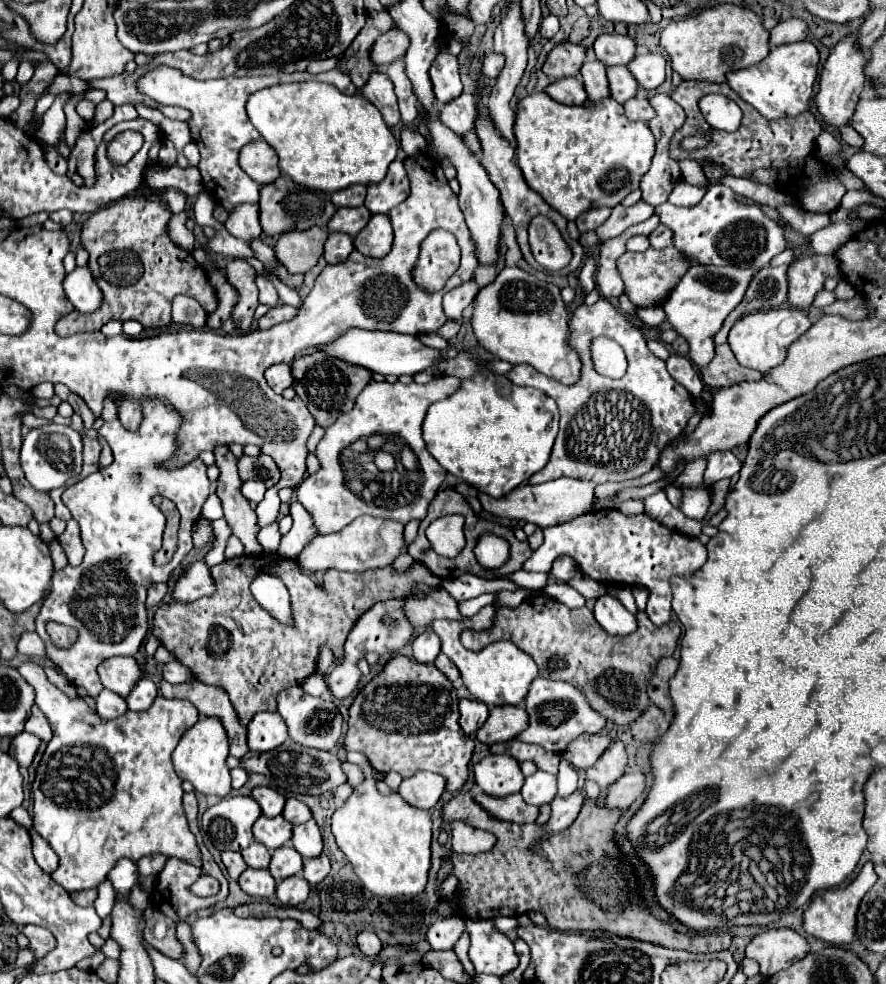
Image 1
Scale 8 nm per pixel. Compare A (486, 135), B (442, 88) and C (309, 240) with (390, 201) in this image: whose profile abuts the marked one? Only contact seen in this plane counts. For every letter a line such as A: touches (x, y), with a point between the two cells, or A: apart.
A: apart
B: apart
C: apart

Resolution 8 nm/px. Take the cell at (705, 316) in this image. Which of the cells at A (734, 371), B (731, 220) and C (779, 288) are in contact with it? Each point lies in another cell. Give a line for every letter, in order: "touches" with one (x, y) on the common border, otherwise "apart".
A: touches (710, 360)
B: touches (724, 265)
C: touches (733, 309)

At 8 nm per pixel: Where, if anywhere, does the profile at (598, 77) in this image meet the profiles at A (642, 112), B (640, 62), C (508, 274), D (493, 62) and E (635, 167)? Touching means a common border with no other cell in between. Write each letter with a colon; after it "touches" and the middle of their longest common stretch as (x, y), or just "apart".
A: apart
B: apart
C: apart
D: apart
E: touches (597, 100)

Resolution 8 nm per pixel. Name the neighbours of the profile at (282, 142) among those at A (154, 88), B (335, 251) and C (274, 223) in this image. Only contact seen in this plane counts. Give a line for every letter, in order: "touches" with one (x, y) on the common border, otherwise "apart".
A: touches (287, 83)
B: apart
C: touches (303, 185)

